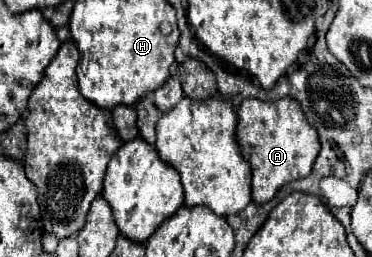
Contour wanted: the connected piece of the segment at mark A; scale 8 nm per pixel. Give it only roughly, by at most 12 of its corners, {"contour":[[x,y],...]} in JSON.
{"contour":[[245,99],[251,199],[307,177],[321,149],[297,101]]}

